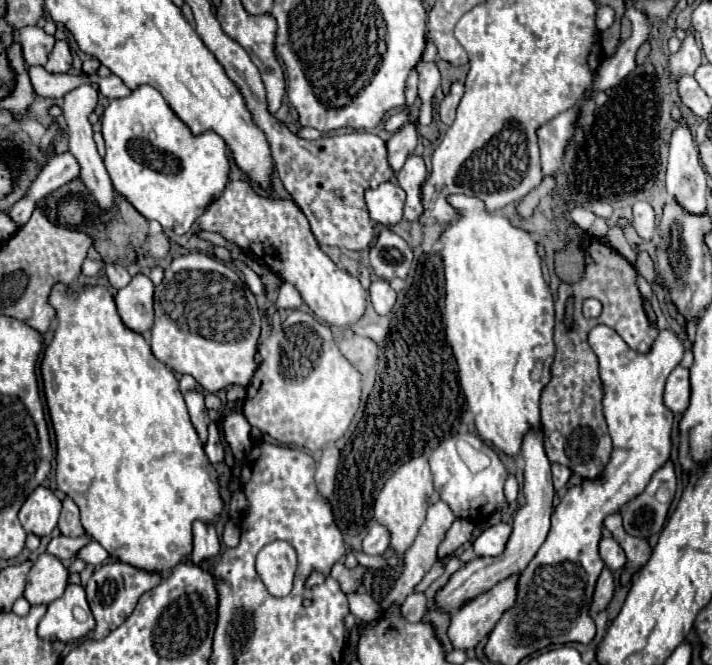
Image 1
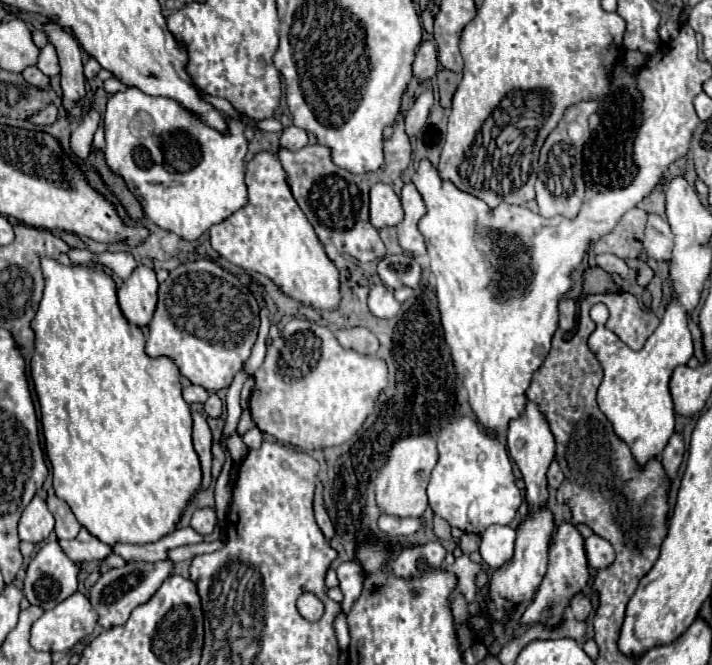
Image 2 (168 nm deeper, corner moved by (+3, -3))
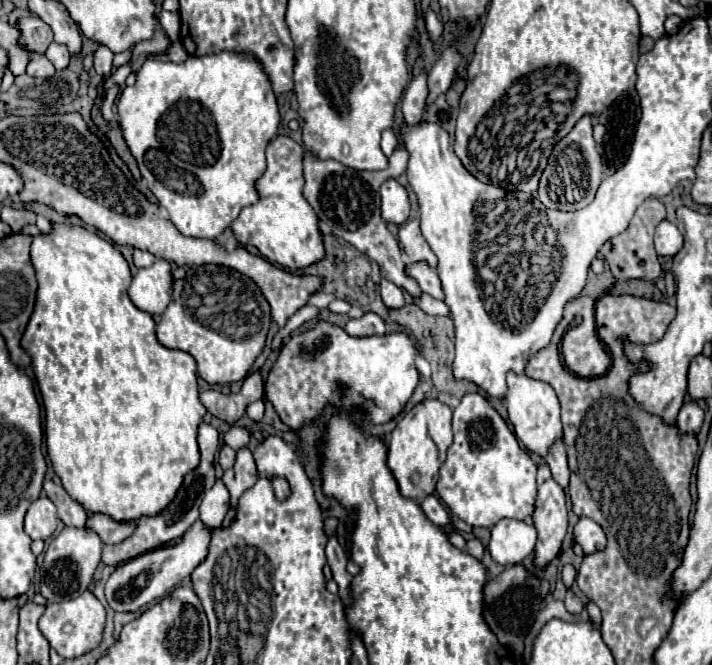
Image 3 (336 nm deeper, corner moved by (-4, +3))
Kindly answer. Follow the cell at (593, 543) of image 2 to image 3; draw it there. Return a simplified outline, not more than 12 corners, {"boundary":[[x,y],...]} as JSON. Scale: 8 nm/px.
{"boundary":[[588,517],[574,525],[574,539],[590,555],[606,547],[602,527]]}

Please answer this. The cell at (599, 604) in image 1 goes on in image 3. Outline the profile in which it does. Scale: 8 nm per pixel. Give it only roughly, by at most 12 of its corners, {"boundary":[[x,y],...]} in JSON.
{"boundary":[[568,591],[564,603],[568,613],[580,615],[584,609],[582,599]]}

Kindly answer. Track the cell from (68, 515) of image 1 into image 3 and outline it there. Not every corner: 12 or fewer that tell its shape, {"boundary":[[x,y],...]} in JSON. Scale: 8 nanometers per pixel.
{"boundary":[[52,479],[44,493],[58,507],[64,525],[82,527],[88,519],[84,507]]}

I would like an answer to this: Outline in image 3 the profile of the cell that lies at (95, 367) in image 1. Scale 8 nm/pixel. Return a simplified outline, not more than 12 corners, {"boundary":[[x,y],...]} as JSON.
{"boundary":[[32,239],[32,357],[64,489],[160,513],[200,463],[196,361],[112,243]]}

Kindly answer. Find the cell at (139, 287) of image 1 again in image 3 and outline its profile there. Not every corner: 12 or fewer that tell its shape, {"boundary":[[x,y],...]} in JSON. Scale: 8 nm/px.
{"boundary":[[158,259],[128,289],[132,303],[158,317],[170,303],[172,269]]}

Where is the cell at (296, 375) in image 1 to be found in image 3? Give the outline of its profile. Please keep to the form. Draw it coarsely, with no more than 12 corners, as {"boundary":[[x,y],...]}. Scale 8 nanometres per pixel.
{"boundary":[[320,321],[284,343],[266,397],[290,429],[328,403],[400,415],[418,385],[404,331]]}

